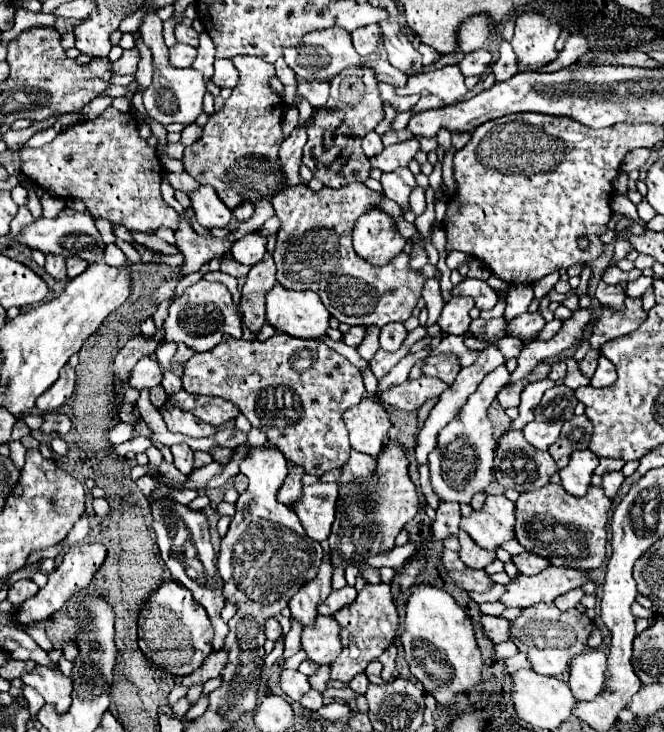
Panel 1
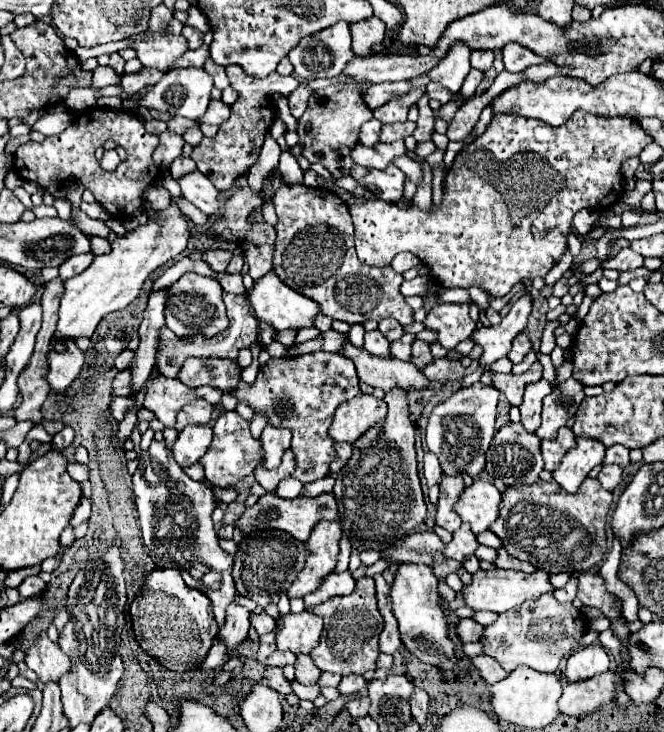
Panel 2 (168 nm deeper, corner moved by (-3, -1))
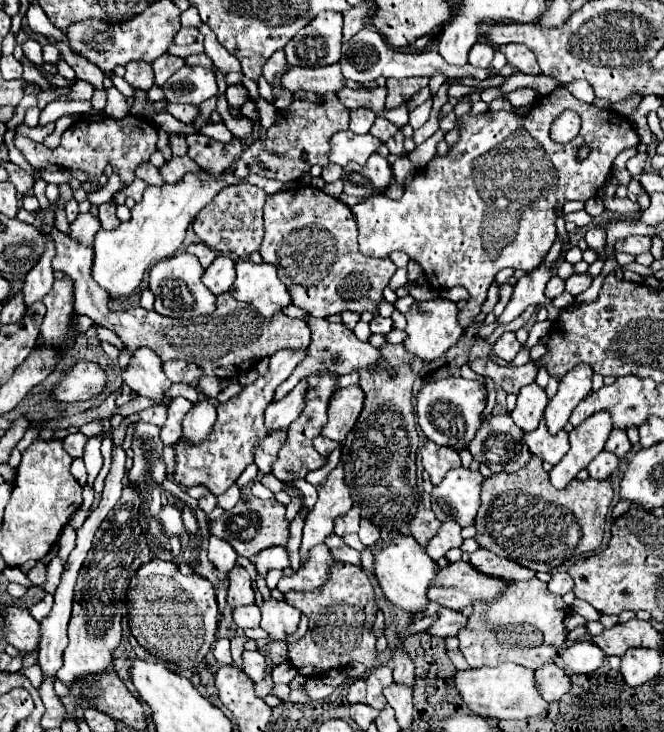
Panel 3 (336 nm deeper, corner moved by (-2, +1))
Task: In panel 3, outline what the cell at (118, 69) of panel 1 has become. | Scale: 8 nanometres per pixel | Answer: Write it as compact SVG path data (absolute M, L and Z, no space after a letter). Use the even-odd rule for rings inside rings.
M78 81L68 93L66 93L66 99L68 101L78 101L78 99L90 99L92 97L92 85L88 81Z

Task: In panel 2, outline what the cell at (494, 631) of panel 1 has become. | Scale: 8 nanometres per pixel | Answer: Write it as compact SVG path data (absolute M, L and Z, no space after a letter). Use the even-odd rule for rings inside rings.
M461 619L457 623L457 633L463 643L479 641L479 635L483 635L483 625L479 625L475 619Z

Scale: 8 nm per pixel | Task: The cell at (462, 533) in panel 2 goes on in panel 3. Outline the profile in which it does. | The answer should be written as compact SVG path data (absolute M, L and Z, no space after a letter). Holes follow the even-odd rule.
M446 521L440 525L438 533L426 543L426 553L436 561L440 557L444 557L444 553L452 547L460 547L462 545L462 537L460 537L460 525L456 521Z

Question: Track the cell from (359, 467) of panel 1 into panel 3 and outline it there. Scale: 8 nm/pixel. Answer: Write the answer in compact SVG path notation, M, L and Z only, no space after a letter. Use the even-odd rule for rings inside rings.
M318 435L318 437L314 439L314 449L316 449L322 457L328 457L336 447L338 447L336 441L330 441L330 439L322 437L322 435Z

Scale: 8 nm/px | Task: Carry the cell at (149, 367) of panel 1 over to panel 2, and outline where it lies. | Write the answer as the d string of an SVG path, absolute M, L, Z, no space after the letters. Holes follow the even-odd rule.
M125 369L125 371L119 371L113 379L113 395L133 395L133 389L131 389L131 369Z

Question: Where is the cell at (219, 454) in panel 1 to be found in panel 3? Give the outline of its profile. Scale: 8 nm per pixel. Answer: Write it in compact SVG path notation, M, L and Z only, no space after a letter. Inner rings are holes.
M292 349L278 351L274 357L270 357L270 369L264 377L258 377L252 385L244 387L236 397L218 405L218 419L206 441L190 445L186 439L180 439L174 445L176 449L174 481L184 487L204 485L214 495L222 495L230 485L234 485L236 479L242 475L242 471L254 461L252 453L254 443L266 437L268 433L264 427L264 409L272 403L276 387L288 379L288 375L304 359L304 355L306 351L292 351Z

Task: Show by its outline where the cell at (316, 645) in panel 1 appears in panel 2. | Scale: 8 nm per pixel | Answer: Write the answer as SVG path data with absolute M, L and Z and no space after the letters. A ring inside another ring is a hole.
M303 611L299 615L281 615L283 627L277 631L277 649L309 655L319 645L319 635L323 631L323 619Z

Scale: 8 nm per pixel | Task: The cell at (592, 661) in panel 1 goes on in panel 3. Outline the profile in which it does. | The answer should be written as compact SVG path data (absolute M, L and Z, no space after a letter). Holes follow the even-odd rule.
M576 641L564 649L562 659L574 673L594 673L598 667L602 667L606 655L592 641Z

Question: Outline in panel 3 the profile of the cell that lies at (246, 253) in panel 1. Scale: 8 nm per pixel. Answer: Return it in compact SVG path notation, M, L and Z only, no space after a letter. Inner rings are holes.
M220 255L216 257L216 261L204 271L202 275L202 283L214 293L226 293L230 289L230 285L234 283L234 261Z

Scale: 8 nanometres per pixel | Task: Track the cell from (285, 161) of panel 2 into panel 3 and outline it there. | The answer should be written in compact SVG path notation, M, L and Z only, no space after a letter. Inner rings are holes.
M278 49L268 61L266 61L266 65L264 65L264 69L262 69L262 73L264 73L264 77L270 81L270 83L274 83L274 79L278 77L278 73L286 73L286 59L284 59L284 49Z

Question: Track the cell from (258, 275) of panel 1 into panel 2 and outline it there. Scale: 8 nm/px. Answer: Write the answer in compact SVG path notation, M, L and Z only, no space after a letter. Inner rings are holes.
M243 187L239 191L235 191L231 195L231 199L225 203L225 209L221 213L221 219L215 221L215 227L213 227L213 233L227 239L227 241L233 241L237 243L241 249L243 249L243 255L247 259L247 265L249 265L249 275L253 279L261 279L263 275L267 275L269 271L273 271L271 263L273 263L273 253L275 253L275 229L269 225L269 223L257 223L255 227L247 223L247 215L249 211L257 209L261 203L261 197L259 193L253 193L249 187Z

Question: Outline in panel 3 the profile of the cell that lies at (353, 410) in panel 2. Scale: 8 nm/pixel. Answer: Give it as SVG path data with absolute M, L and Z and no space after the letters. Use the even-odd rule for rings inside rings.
M350 385L344 389L338 389L334 397L330 399L328 409L328 423L322 429L322 435L334 441L344 441L346 433L354 427L364 403L364 393L358 385Z

